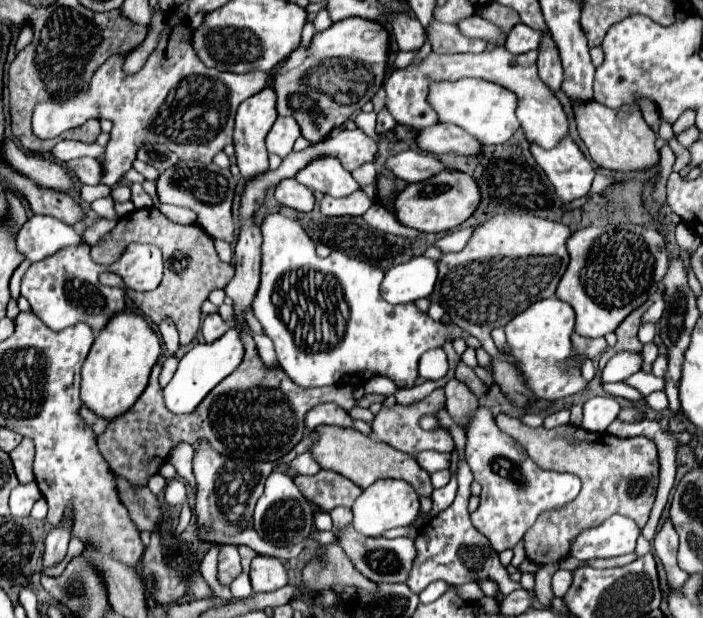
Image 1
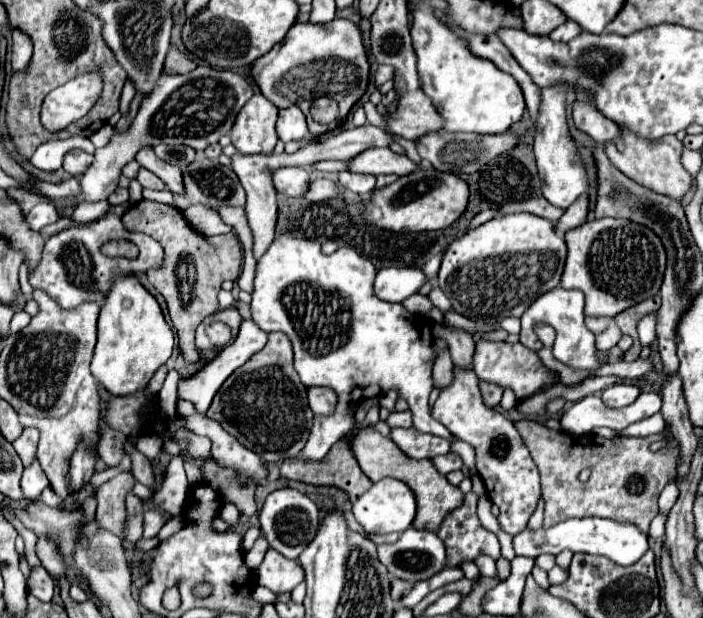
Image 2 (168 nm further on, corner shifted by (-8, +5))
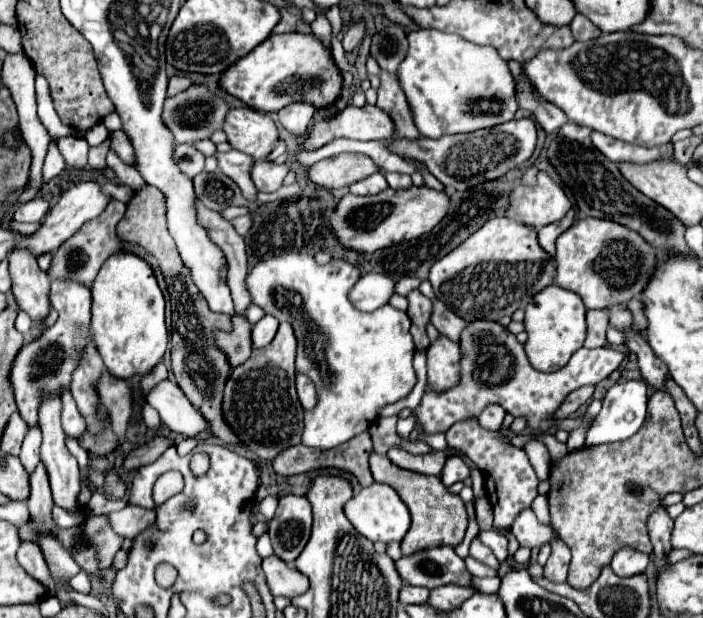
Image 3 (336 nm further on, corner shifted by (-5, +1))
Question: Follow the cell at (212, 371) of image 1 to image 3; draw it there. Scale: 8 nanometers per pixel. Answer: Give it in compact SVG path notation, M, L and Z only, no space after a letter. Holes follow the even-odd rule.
M264 315L258 323L252 325L252 349L262 349L270 345L278 331L278 321L272 315Z

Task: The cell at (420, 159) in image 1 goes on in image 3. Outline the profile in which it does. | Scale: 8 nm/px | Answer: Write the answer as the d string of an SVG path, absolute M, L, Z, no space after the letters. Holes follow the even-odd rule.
M340 153L330 159L322 159L314 163L308 169L308 177L314 185L320 185L324 189L338 189L362 181L378 171L380 167L368 155Z

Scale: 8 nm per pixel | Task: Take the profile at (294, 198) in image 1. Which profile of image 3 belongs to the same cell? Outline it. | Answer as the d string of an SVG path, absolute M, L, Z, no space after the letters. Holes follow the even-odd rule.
M256 161L252 167L252 181L258 191L272 193L282 187L282 181L288 173L288 165L276 165L272 161Z

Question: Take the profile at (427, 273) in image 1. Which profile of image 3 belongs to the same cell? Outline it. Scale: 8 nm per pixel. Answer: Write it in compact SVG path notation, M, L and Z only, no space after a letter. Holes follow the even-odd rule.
M366 273L352 287L350 301L360 311L374 311L390 301L390 297L396 293L394 287L396 287L396 281L390 277L380 273Z

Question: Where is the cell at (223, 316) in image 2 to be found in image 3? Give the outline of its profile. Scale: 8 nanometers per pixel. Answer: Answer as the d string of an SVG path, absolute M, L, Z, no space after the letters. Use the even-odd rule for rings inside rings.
M234 315L232 317L232 329L230 331L222 331L216 337L218 349L222 349L222 353L226 353L226 357L228 357L232 367L242 365L252 353L250 327L252 325L246 321L246 317Z

